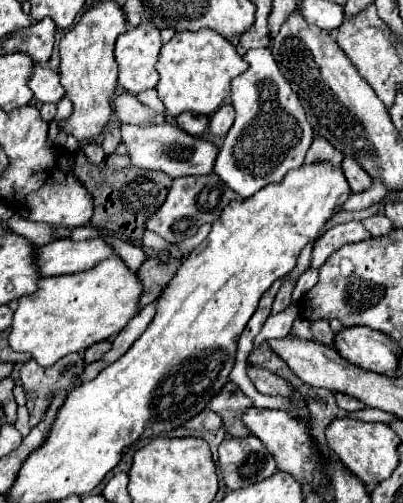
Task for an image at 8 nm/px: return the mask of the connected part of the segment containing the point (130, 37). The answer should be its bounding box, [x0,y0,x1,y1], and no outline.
[115,24,161,94]

